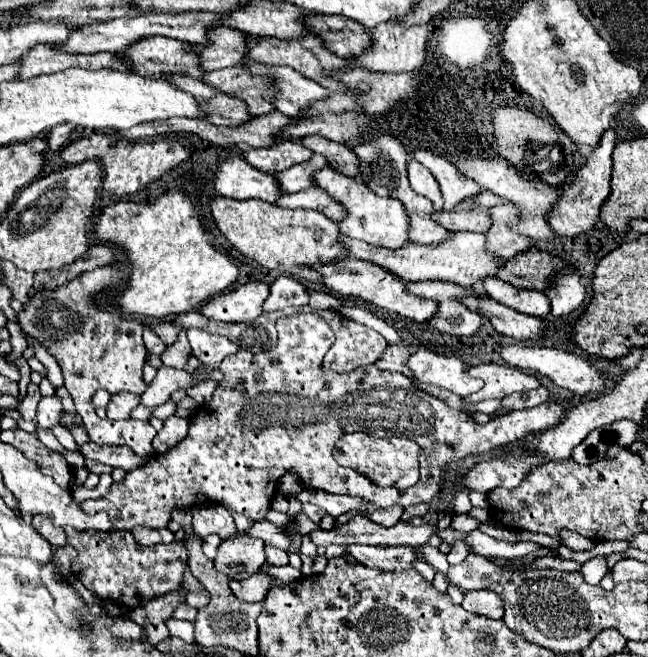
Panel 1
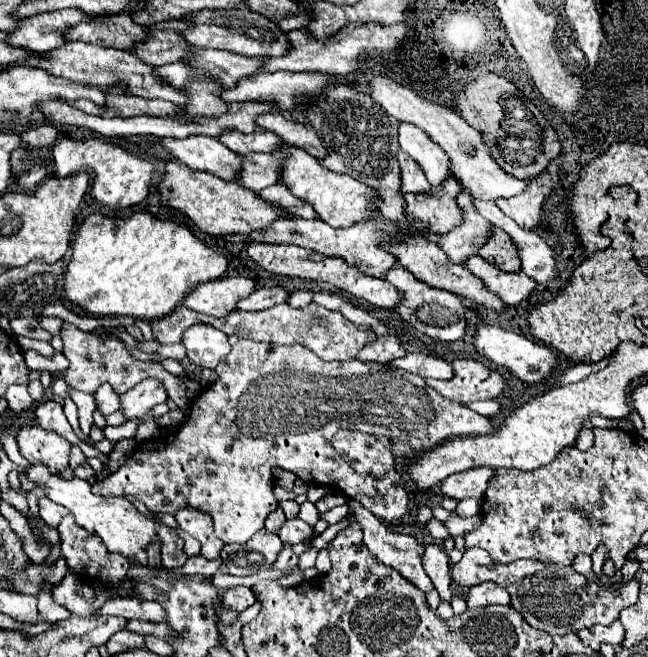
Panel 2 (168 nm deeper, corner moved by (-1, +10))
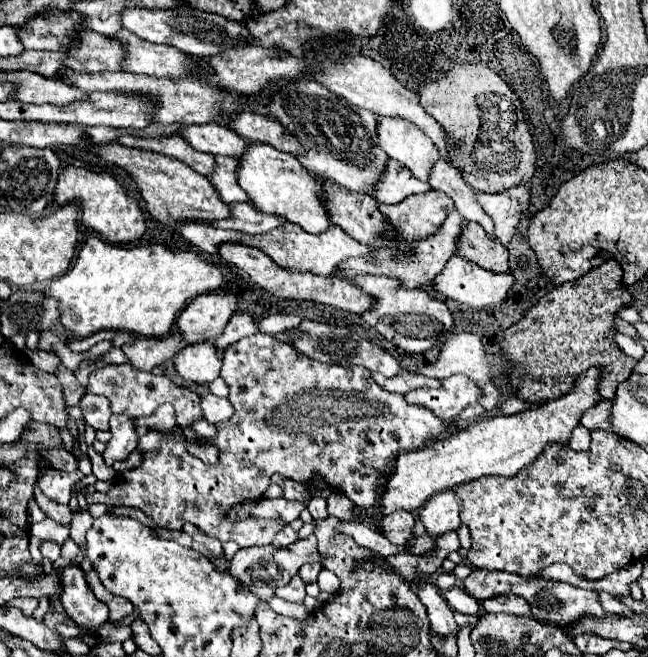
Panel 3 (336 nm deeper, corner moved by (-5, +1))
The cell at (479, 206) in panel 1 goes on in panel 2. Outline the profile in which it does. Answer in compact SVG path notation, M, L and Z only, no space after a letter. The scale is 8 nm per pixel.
M447 177L439 187L431 187L429 193L405 193L405 217L407 223L425 223L425 235L447 233L461 223L461 209L457 209L455 197L461 187L453 177Z

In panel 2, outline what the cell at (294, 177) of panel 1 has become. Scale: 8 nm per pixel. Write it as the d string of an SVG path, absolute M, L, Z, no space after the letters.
M245 153L241 155L241 177L237 183L259 193L277 183L277 169L281 167L281 153Z

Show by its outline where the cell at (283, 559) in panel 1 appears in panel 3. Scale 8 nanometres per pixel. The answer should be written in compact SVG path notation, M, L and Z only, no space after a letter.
M295 574L291 578L291 582L285 584L283 588L277 588L275 594L281 596L283 600L289 600L289 602L303 602L303 598L305 598L305 582L301 580L299 574Z

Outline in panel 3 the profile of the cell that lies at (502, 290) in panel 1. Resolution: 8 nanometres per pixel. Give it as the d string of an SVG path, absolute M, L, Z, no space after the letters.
M453 256L445 270L433 280L433 286L439 294L447 296L447 298L453 298L457 302L463 302L467 306L473 306L473 308L485 308L485 306L495 306L499 302L503 302L509 294L509 290L513 288L515 284L515 276L513 274L495 274L495 272L489 272L461 256Z

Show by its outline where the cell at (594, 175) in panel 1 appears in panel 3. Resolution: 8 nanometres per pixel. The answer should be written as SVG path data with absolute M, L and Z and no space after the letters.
M519 184L507 192L501 194L479 194L479 202L483 210L495 220L497 238L501 244L509 244L517 232L521 214L529 208L531 192L525 184Z

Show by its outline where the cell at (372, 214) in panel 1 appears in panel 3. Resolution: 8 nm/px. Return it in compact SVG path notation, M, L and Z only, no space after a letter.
M255 142L249 144L249 150L241 156L241 170L237 174L241 188L249 194L251 202L261 212L281 214L289 222L299 224L303 230L311 234L321 234L331 226L331 218L327 214L327 206L323 200L325 188L313 174L309 174L309 170L303 168L297 156L275 150L269 144Z

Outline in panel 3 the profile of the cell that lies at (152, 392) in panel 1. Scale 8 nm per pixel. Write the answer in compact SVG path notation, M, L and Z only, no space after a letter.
M113 414L109 424L111 424L113 438L107 444L107 450L103 452L103 458L105 458L107 466L111 466L117 460L127 458L139 444L137 426L135 426L133 418L129 418L125 414Z

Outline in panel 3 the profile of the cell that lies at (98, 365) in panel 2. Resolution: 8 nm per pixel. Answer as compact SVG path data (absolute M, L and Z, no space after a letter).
M107 364L95 372L89 374L89 384L87 384L87 392L89 394L101 394L107 396L111 400L111 408L117 414L127 414L127 416L147 416L151 414L159 404L173 404L177 418L179 418L179 426L185 428L189 426L193 420L203 418L201 416L201 408L199 408L199 396L195 392L191 392L185 386L177 386L175 382L171 382L165 376L155 376L151 372L145 370L135 370L129 364Z

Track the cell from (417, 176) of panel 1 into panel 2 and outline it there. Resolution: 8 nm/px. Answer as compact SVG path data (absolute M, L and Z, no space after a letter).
M403 151L397 153L397 159L401 167L401 193L427 193L431 185L421 173L421 167Z

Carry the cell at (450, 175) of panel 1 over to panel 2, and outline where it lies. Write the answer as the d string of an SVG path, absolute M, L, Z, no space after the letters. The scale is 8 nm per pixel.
M399 123L399 149L409 153L413 161L423 169L427 181L437 187L449 175L449 157L439 149L427 133L411 123Z

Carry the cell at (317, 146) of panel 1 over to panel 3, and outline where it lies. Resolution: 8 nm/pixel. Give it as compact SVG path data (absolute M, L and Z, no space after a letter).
M241 112L231 116L227 126L251 142L265 142L275 146L277 150L285 150L295 156L305 152L297 138L287 132L275 118L265 118L255 112Z

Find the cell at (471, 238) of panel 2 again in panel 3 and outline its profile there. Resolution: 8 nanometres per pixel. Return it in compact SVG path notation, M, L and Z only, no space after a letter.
M453 210L449 214L449 218L443 222L441 230L437 230L437 234L433 234L433 238L425 238L421 242L413 242L411 248L415 248L415 256L413 254L407 254L403 260L395 262L393 260L393 250L375 250L373 252L373 258L375 262L369 262L365 258L351 258L349 262L345 262L343 268L343 278L353 278L357 274L377 274L377 276L393 276L393 278L399 278L403 282L405 288L421 288L421 286L427 286L437 274L441 274L441 270L445 268L445 264L449 262L449 258L453 258L457 254L457 246L459 246L459 236L461 236L461 230L463 230L463 222L465 218Z

